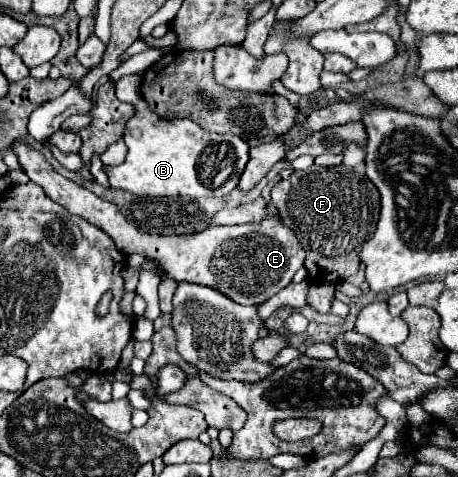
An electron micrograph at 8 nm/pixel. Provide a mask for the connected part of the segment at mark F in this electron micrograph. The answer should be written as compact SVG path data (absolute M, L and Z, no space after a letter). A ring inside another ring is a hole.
M313 164L307 170L295 170L289 180L279 180L271 190L271 202L279 208L281 220L295 230L303 250L307 252L305 270L307 280L311 284L319 282L343 282L359 270L359 250L361 246L373 236L377 220L379 220L379 190L367 178L363 168L349 168L349 166L333 166L323 168Z

